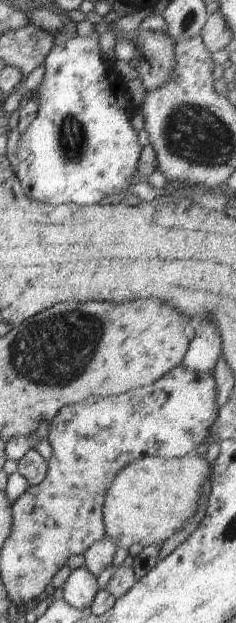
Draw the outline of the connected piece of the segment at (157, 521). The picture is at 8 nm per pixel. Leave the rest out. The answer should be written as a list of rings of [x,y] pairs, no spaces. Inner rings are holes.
[[[191,454],[182,457],[165,458],[161,455],[146,456],[128,464],[113,479],[103,505],[103,522],[106,536],[121,548],[133,544],[163,544],[174,534],[180,533],[196,516],[198,505],[202,500],[202,487],[210,480],[212,467],[201,455]]]

